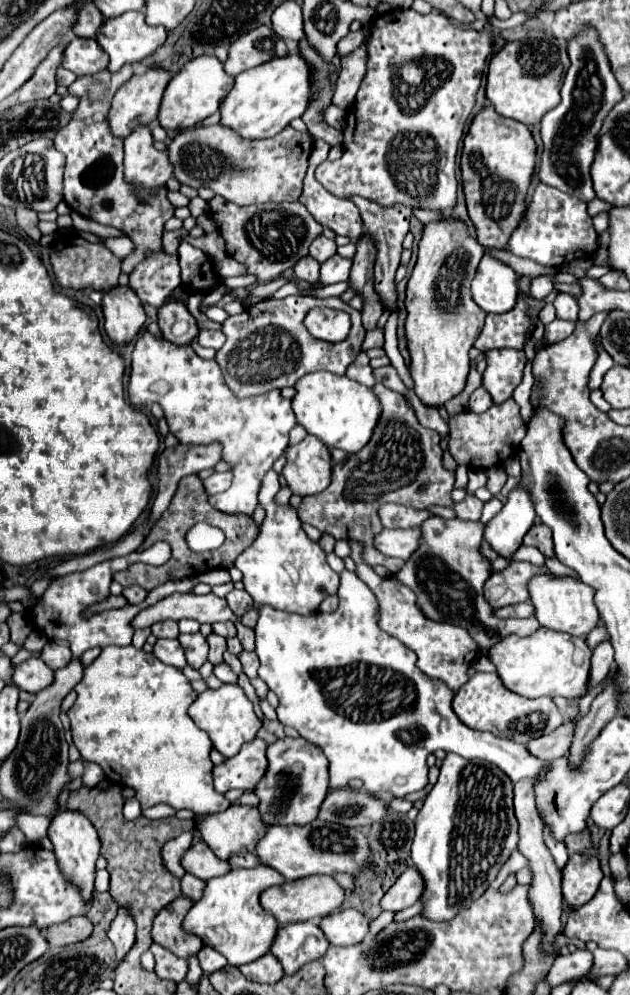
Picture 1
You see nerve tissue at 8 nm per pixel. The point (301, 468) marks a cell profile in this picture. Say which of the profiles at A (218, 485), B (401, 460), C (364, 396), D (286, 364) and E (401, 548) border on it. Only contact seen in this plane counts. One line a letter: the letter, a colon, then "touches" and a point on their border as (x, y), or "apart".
A: apart
B: touches (326, 487)
C: touches (320, 440)
D: apart
E: apart

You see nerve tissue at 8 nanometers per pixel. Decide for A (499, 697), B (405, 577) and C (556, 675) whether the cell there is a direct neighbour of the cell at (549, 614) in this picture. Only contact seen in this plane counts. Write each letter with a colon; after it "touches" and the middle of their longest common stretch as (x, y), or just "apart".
A: apart
B: touches (537, 620)
C: touches (562, 632)

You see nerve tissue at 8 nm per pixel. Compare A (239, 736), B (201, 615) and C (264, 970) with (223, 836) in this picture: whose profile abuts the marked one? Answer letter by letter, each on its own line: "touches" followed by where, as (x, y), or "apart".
A: apart
B: apart
C: apart

